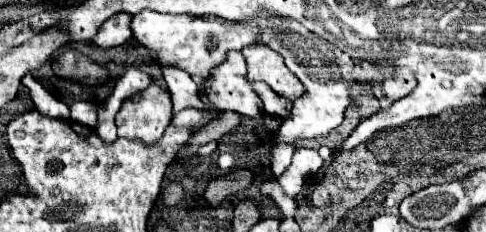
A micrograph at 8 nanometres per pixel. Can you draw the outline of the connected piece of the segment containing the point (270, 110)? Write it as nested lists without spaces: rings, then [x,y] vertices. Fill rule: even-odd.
[[[251,83],[253,91],[261,97],[263,105],[265,105],[265,113],[267,115],[277,115],[277,117],[287,117],[291,113],[293,103],[287,101],[285,97],[273,93],[273,89],[269,89],[267,83]]]

